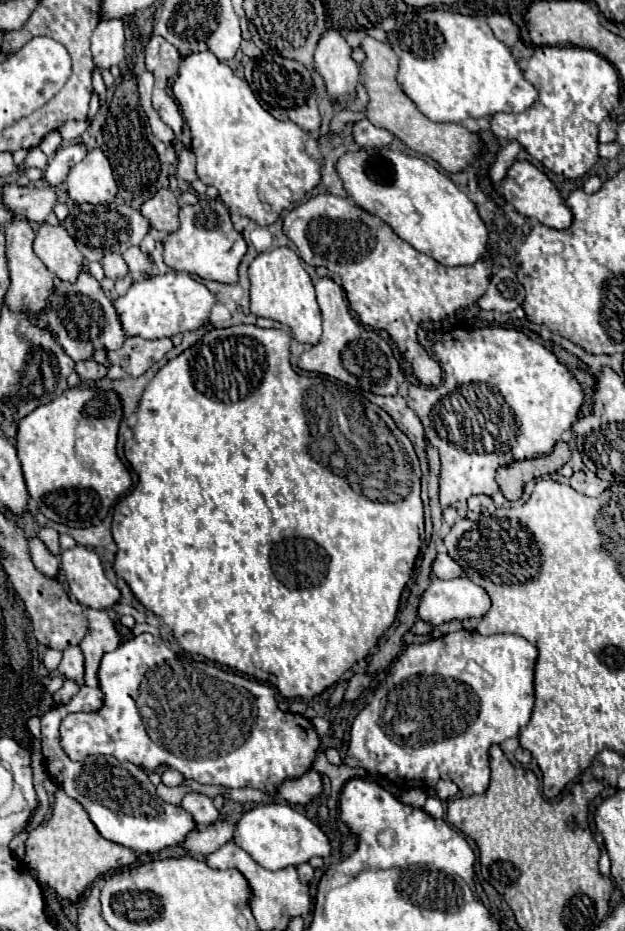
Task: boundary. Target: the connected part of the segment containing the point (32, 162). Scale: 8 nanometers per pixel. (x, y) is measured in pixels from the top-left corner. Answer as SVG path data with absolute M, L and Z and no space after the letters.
M32 148L32 150L30 150L30 154L28 154L28 158L24 160L24 164L20 166L20 170L22 170L22 168L28 168L28 166L44 168L46 164L48 164L48 156L46 156L40 148Z

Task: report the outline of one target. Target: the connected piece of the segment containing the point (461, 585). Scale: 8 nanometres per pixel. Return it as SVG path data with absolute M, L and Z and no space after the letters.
M468 576L452 580L432 578L428 590L422 594L418 616L438 626L450 620L482 618L488 610L488 592L482 586L476 586Z

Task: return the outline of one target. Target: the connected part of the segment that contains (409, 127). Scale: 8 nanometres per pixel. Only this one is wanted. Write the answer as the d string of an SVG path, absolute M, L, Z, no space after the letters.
M370 36L364 38L362 48L366 50L366 60L360 66L364 70L364 84L370 96L370 104L366 108L368 120L384 130L390 130L396 138L400 138L408 148L430 156L436 160L446 172L462 172L470 166L474 158L478 158L484 150L484 144L478 134L472 134L468 128L460 124L440 124L424 118L420 110L416 110L416 104L400 90L400 84L396 82L396 70L398 70L398 58L392 46L378 42Z

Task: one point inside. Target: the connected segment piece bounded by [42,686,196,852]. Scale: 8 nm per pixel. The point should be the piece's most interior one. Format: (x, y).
(119, 797)

